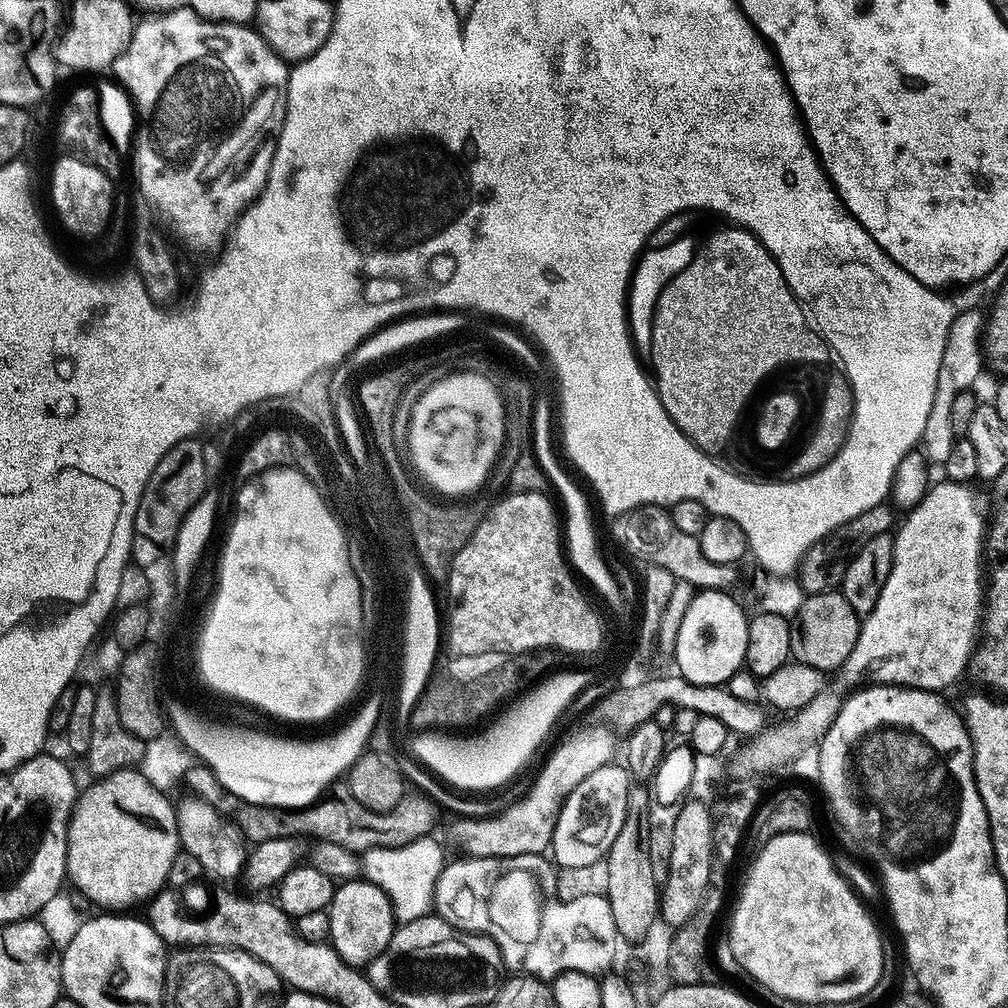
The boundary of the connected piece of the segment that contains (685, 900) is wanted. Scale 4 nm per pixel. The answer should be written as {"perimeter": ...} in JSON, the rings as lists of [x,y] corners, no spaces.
{"perimeter":[[[692,798],[689,804],[679,805],[676,808],[676,816],[670,823],[672,825],[672,837],[670,838],[672,848],[668,852],[666,865],[668,877],[665,880],[663,877],[662,887],[659,889],[658,916],[661,921],[665,920],[669,924],[669,929],[675,930],[692,917],[694,910],[698,910],[704,892],[713,879],[712,813],[707,803]]]}

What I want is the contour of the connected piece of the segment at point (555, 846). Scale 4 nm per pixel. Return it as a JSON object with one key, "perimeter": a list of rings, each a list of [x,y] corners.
{"perimeter":[[[620,762],[606,763],[598,770],[594,770],[594,774],[582,778],[582,782],[578,782],[578,786],[574,786],[574,790],[570,790],[570,794],[564,799],[564,805],[558,814],[558,822],[554,826],[550,845],[551,859],[557,865],[562,864],[566,868],[588,868],[599,860],[601,863],[607,857],[608,847],[614,842],[614,838],[618,838],[618,830],[622,830],[622,822],[626,822],[628,795],[633,787],[632,777]]]}

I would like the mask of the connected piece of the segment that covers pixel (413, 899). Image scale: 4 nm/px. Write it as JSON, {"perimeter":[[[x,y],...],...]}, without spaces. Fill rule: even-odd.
{"perimeter":[[[427,836],[415,840],[405,848],[368,848],[366,854],[361,855],[363,877],[387,895],[392,905],[393,917],[399,923],[410,922],[425,915],[431,907],[437,876],[446,863],[441,846],[433,838]]]}

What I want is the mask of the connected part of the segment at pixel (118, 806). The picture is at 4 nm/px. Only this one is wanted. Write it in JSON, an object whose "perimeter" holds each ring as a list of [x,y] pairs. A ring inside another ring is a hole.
{"perimeter":[[[135,767],[101,775],[77,795],[66,827],[64,871],[71,887],[84,894],[92,906],[100,910],[128,910],[131,904],[151,901],[167,885],[170,866],[181,847],[174,804],[166,797]]]}

